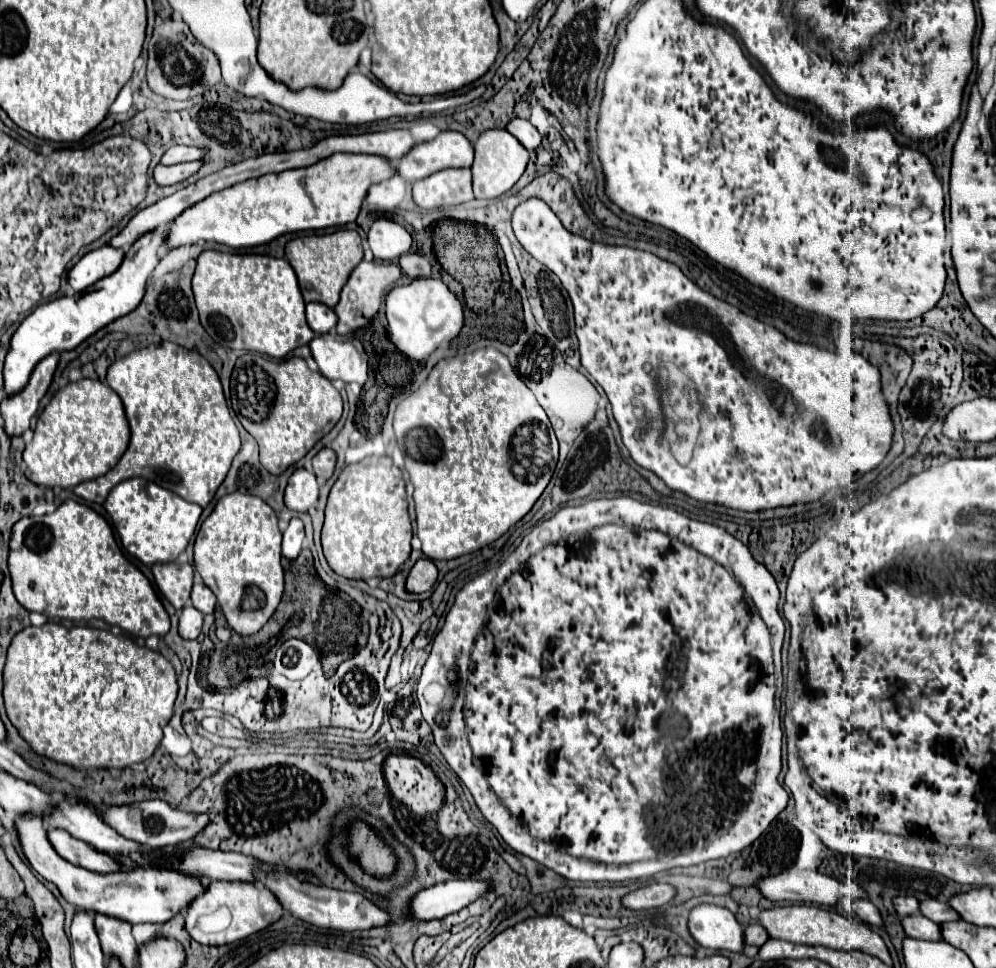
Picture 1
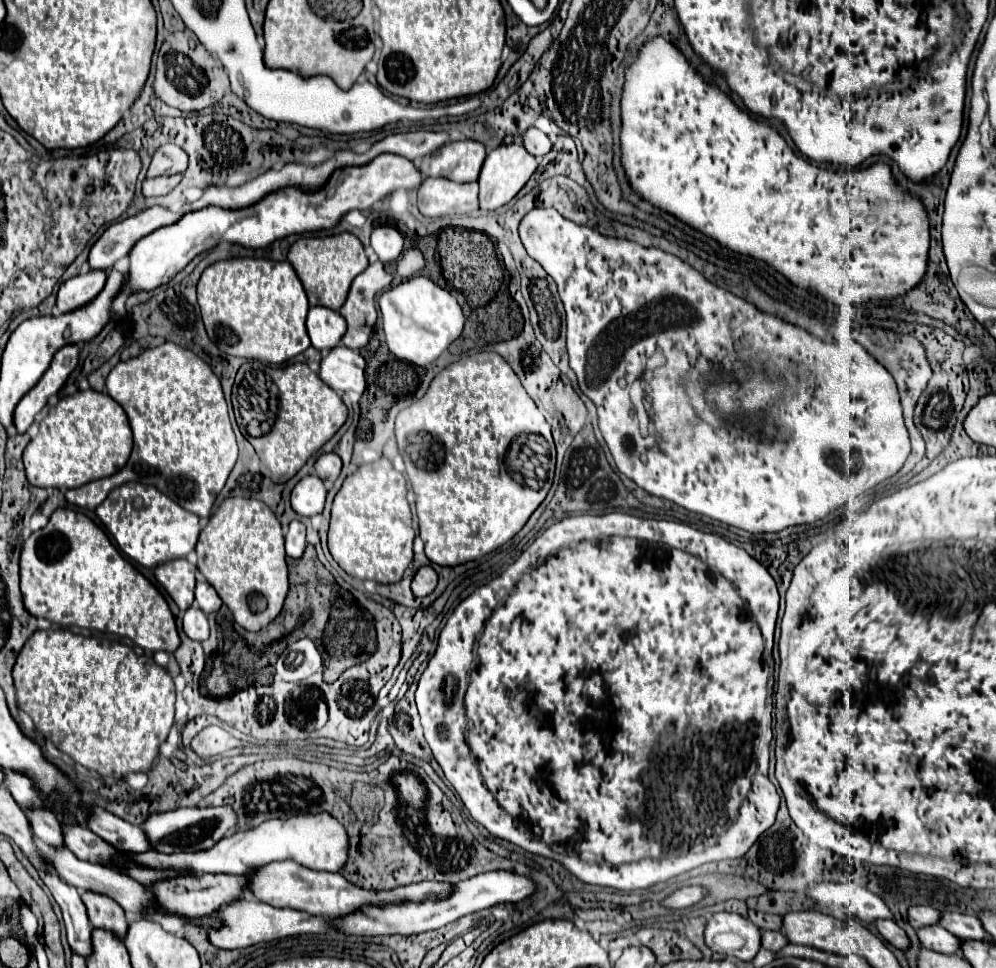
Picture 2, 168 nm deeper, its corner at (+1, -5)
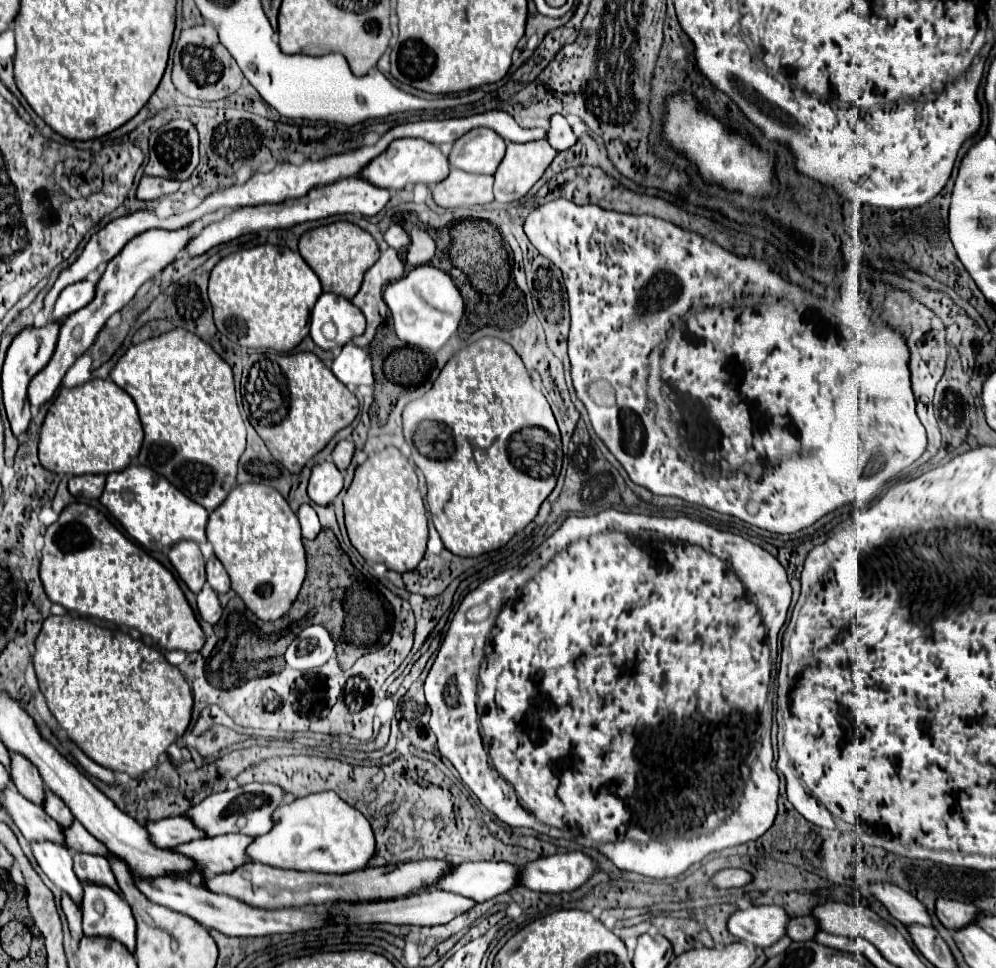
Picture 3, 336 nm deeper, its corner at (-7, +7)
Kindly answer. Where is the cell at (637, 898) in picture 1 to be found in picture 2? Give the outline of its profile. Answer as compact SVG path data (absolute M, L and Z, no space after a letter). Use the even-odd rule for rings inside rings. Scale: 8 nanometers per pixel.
M684 886L684 888L678 888L674 894L670 894L664 900L664 906L668 906L668 908L688 908L688 906L698 904L706 894L708 894L708 890L702 888L702 886Z

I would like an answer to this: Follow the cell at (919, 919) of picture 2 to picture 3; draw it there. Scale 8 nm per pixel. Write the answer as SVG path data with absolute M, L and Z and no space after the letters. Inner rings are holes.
M938 898L934 912L936 912L938 920L942 922L942 926L946 926L948 930L958 930L966 924L972 924L976 920L976 916L980 914L980 910L974 908L972 904L956 902L950 898Z

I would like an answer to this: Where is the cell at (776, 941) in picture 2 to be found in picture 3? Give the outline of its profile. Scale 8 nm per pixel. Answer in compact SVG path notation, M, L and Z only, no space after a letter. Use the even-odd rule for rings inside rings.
M812 916L790 918L786 924L786 936L790 936L792 940L812 940L816 930L818 930L818 926Z

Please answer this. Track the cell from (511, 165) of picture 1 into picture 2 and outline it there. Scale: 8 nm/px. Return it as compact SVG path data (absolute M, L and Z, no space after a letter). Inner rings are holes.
M510 144L506 148L498 146L496 150L488 152L488 158L482 166L480 172L480 208L484 210L498 210L500 206L508 204L522 188L524 184L530 180L530 176L536 172L538 162L532 154L526 152L526 148L522 148L522 144Z

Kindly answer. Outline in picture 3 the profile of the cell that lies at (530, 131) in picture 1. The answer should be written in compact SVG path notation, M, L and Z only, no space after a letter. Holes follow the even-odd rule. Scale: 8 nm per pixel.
M554 114L554 116L550 118L550 128L548 128L546 140L548 140L548 144L554 146L558 152L560 152L560 150L568 150L570 146L576 144L576 136L574 136L572 128L568 126L566 118L560 116L560 114Z

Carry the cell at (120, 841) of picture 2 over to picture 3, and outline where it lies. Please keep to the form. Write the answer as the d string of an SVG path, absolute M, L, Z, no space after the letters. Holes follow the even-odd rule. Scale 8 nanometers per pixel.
M184 816L176 818L162 818L156 822L146 822L146 832L158 848L174 848L178 844L202 838L204 834Z

